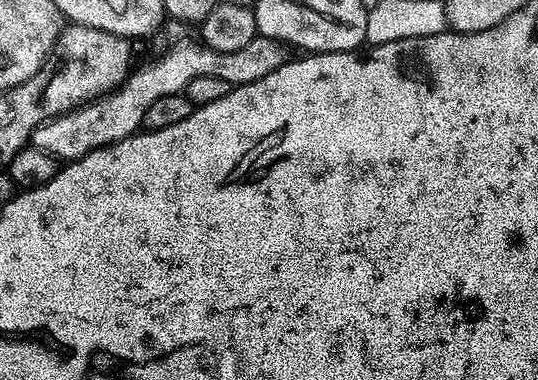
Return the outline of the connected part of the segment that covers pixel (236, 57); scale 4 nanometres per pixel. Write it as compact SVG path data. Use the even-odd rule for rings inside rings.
M256 35L245 43L245 47L240 47L237 51L213 51L202 43L184 43L168 51L164 57L156 57L148 60L148 65L136 68L127 74L122 85L118 89L112 89L109 93L104 93L101 97L96 97L93 101L88 101L85 105L79 105L75 109L70 109L67 113L62 113L60 117L52 117L50 121L44 121L33 131L30 144L36 145L38 149L46 153L52 153L60 162L76 161L78 157L89 155L89 151L100 149L106 145L117 143L121 139L131 136L133 133L140 132L145 111L149 111L149 103L156 99L162 99L164 95L173 95L186 90L187 85L193 79L198 79L201 75L214 75L216 79L225 79L225 83L231 86L248 85L257 79L265 79L269 71L277 71L289 59L288 46L276 38L261 37Z

